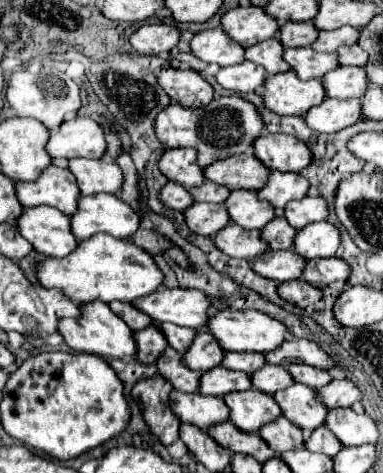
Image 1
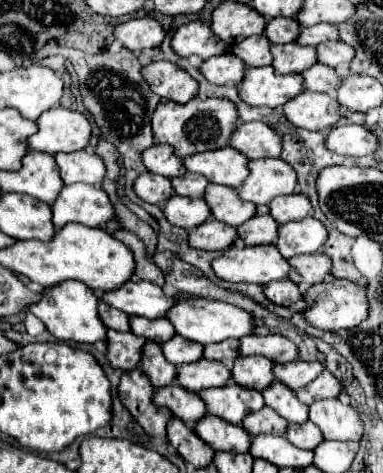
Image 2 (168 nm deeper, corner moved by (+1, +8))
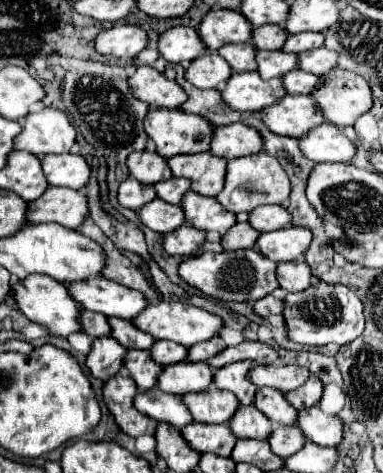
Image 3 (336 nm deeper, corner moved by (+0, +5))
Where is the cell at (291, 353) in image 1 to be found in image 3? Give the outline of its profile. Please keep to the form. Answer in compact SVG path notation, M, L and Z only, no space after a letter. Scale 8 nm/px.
M243 341L241 345L235 345L235 347L225 347L225 351L213 355L213 359L207 359L209 367L215 369L221 369L229 363L235 363L235 361L253 361L253 365L271 365L271 363L277 363L279 355L265 343L259 343L259 341Z

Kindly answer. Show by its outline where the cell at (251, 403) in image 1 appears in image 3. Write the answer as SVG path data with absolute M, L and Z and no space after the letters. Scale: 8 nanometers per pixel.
M215 387L193 395L183 395L181 401L193 415L193 421L199 423L227 423L239 407L237 397L233 393L219 391Z

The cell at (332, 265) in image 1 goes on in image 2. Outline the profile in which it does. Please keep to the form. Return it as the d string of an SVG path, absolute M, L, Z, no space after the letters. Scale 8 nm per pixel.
M324 252L292 256L288 262L290 262L288 278L304 288L322 282L332 270L332 260Z

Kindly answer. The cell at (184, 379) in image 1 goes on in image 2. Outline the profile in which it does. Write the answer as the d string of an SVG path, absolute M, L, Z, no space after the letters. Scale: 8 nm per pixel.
M148 340L142 348L142 362L144 362L144 372L150 378L154 388L162 388L162 386L170 386L176 380L176 366L170 364L164 354L162 348Z

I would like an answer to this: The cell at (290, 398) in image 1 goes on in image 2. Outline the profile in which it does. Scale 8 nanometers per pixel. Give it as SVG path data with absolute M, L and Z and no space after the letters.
M278 380L272 382L268 388L262 390L266 406L274 408L280 416L288 422L306 422L308 420L308 406L296 398L296 394Z

